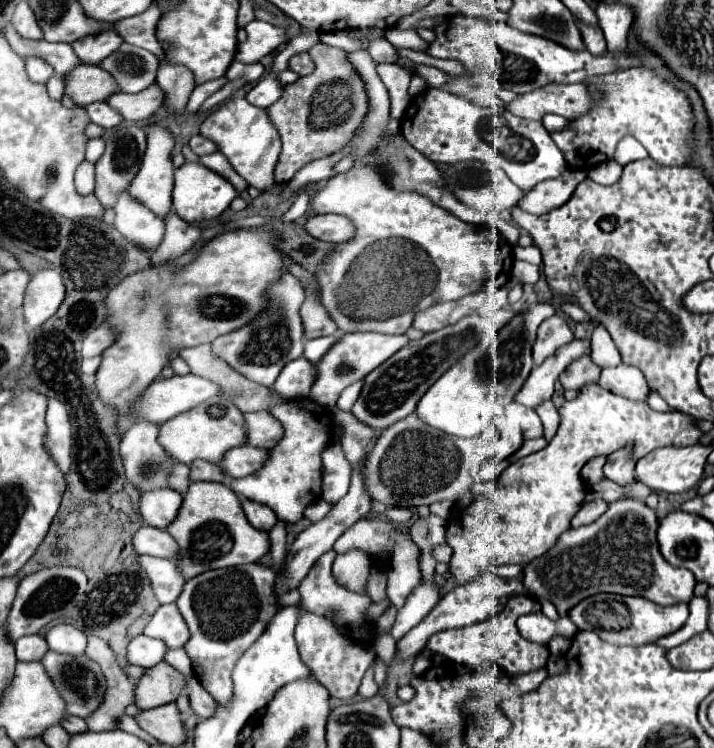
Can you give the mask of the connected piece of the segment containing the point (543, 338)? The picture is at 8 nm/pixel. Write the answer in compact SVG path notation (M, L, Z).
M554 314L552 318L544 320L538 328L538 338L534 344L534 354L532 354L534 362L542 364L548 356L552 356L552 352L556 352L556 348L570 344L572 340L574 340L574 332L566 324L566 320Z

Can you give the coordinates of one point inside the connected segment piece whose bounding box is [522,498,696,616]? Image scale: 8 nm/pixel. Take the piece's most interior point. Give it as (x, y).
(619, 553)

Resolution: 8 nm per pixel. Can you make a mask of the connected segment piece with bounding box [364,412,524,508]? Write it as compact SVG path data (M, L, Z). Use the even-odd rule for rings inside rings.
M412 412L412 416L406 416L386 428L376 440L364 466L366 488L372 500L400 508L434 504L440 500L458 500L458 496L472 486L472 470L476 466L482 466L492 458L498 462L508 458L520 448L522 440L524 438L518 428L508 428L496 422L474 438L446 436L444 432L420 422L416 412ZM484 446L490 446L490 456L484 456Z

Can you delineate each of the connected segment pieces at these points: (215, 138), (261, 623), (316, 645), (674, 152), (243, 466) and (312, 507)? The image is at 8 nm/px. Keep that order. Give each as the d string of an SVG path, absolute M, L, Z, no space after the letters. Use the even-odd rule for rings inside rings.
M230 98L226 104L218 106L200 126L202 136L212 140L218 150L228 158L232 168L258 190L270 190L274 186L274 166L278 160L280 134L268 120L266 110L248 104L244 98Z
M242 564L224 570L208 570L184 584L176 604L190 628L190 640L184 644L192 660L194 674L202 686L220 704L232 698L232 668L238 658L258 640L272 616L278 612L274 600L274 568L264 564Z
M302 612L296 624L296 644L302 662L312 670L314 678L328 688L332 698L348 700L358 692L358 686L362 682L364 672L370 668L374 662L374 648L362 648L360 644L352 642L350 638L342 636L336 626L322 616L314 616L310 612Z
M644 66L604 76L592 76L592 80L586 80L586 86L588 92L594 96L594 106L586 114L570 122L554 114L544 114L542 118L544 128L552 132L550 136L562 150L568 166L587 170L611 160L616 152L616 144L624 136L636 138L648 150L650 158L662 166L684 166L690 162L696 142L696 130L688 94L672 88L670 82L660 78L652 68Z
M242 444L240 448L228 450L224 454L224 460L220 460L218 466L228 478L244 478L256 472L264 464L266 458L268 458L268 450Z
M310 504L304 511L304 517L311 522L322 520L332 509L331 504Z

